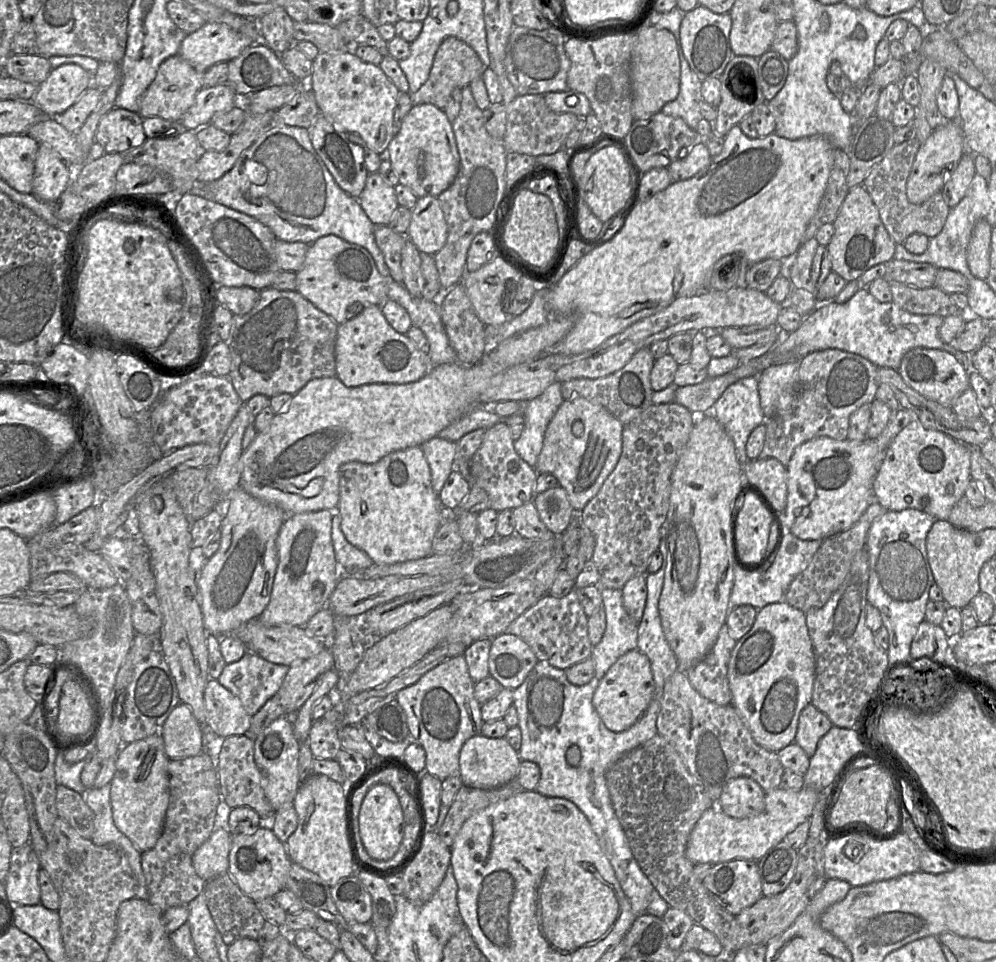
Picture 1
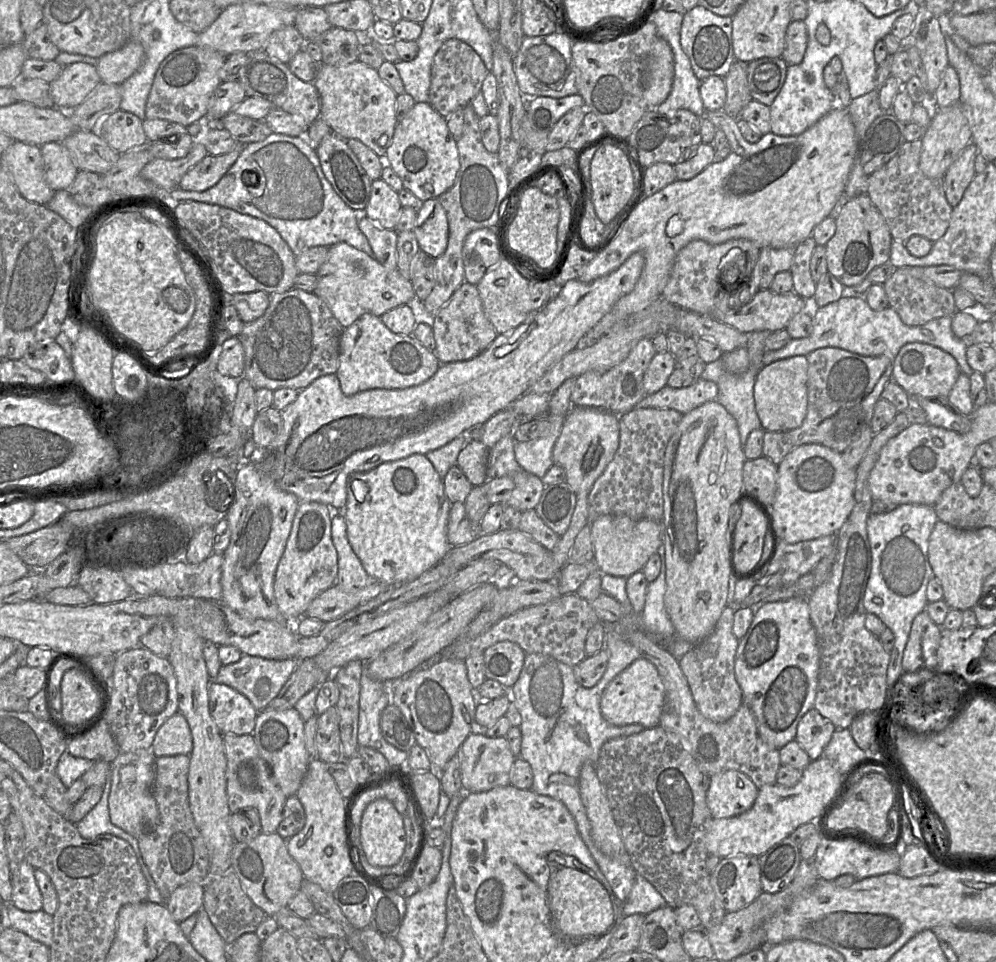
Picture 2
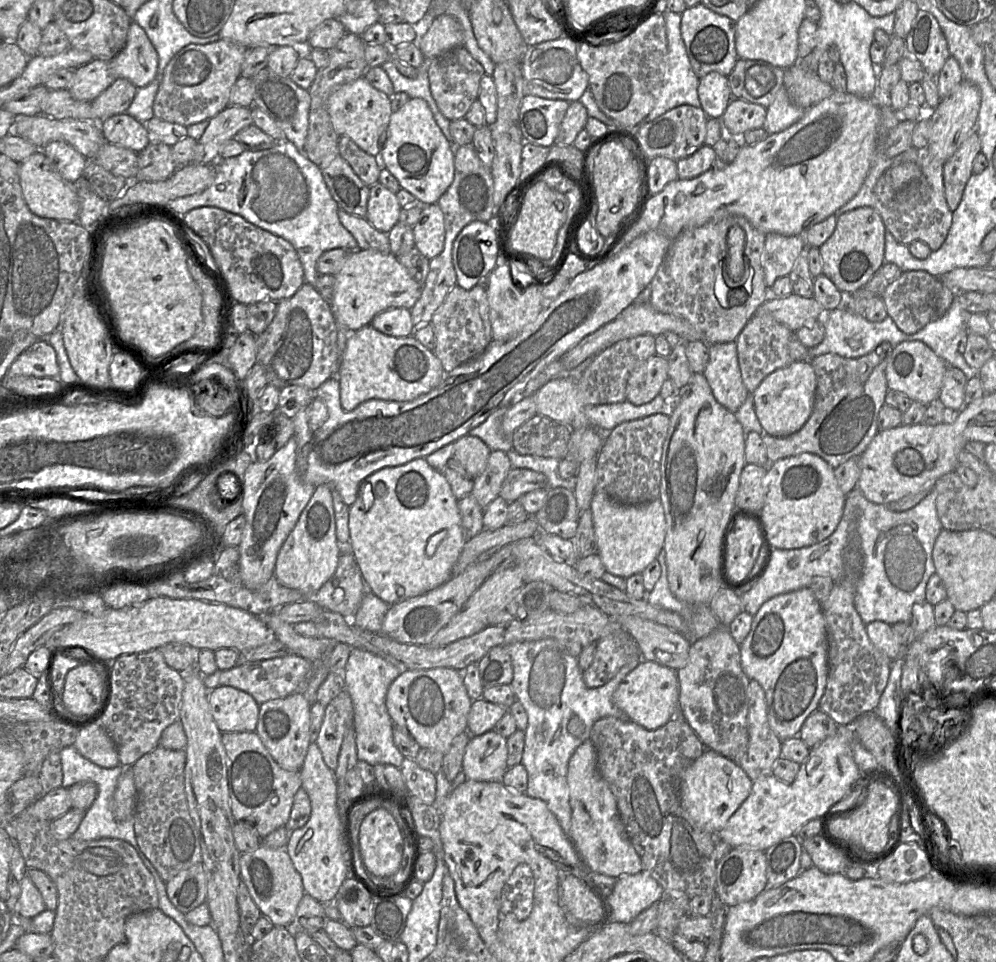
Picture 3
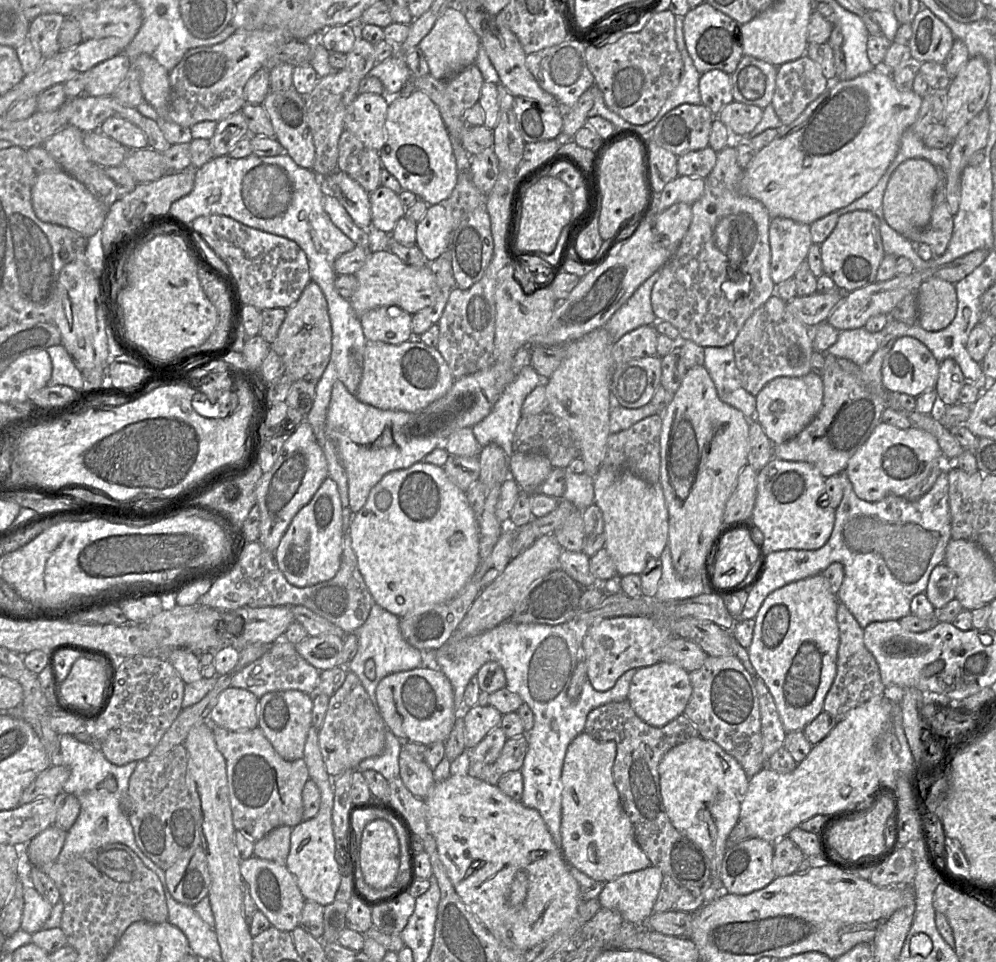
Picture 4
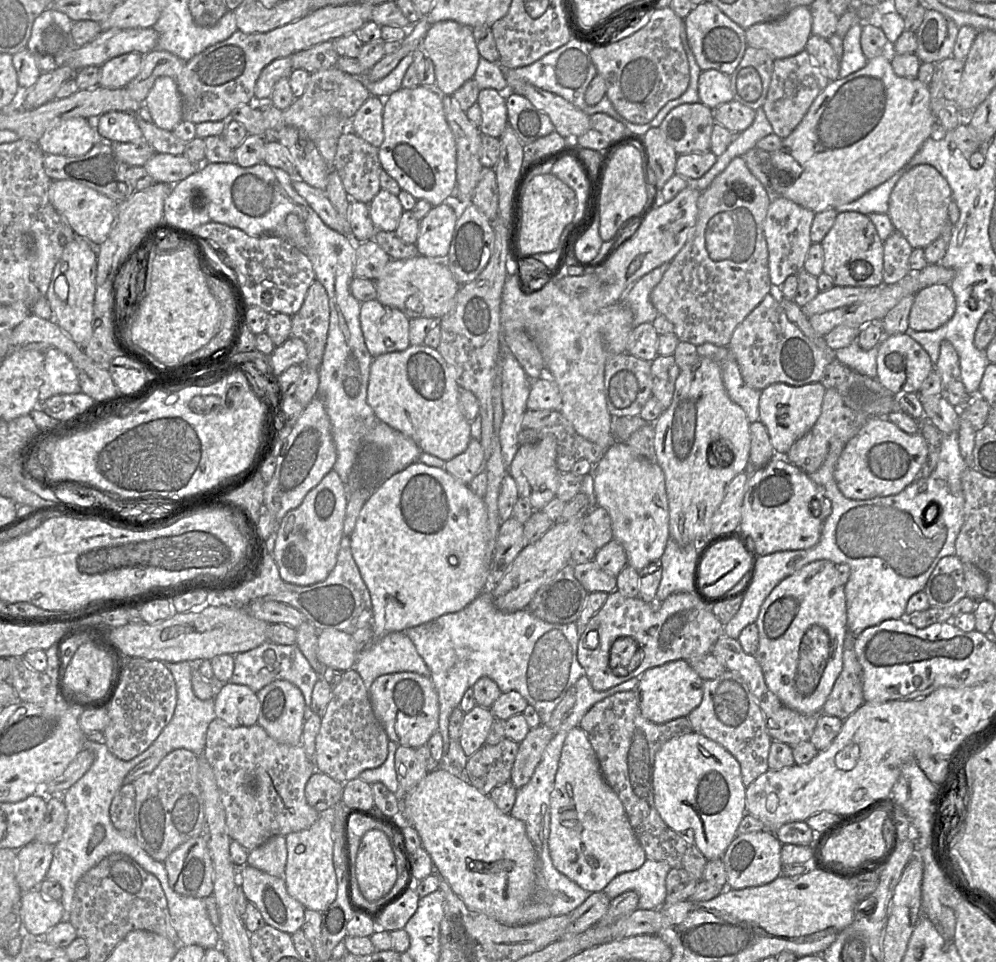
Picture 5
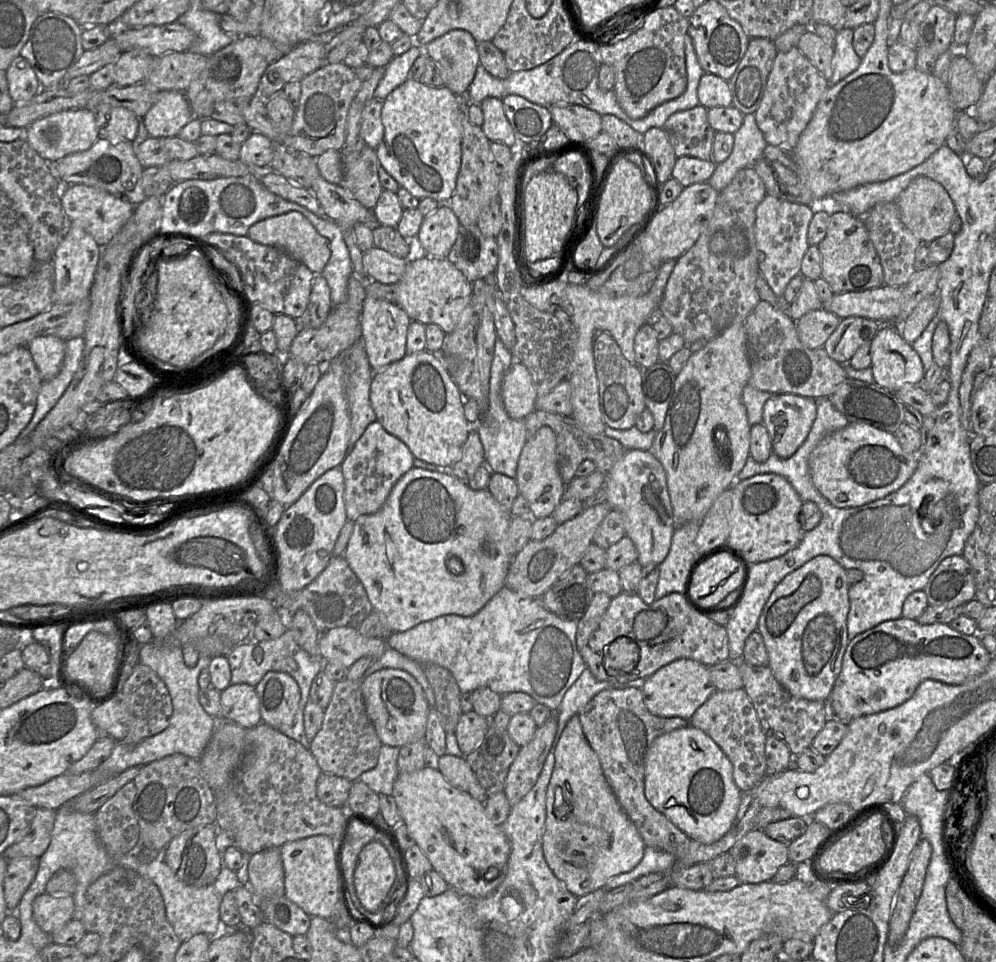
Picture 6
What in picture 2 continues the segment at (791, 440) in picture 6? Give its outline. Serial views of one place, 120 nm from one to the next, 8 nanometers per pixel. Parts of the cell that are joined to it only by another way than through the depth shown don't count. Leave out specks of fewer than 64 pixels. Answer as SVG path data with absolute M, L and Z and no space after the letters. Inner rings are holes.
M805 356L779 360L760 370L754 386L754 400L762 430L786 432L802 425L808 406L807 372L808 361Z

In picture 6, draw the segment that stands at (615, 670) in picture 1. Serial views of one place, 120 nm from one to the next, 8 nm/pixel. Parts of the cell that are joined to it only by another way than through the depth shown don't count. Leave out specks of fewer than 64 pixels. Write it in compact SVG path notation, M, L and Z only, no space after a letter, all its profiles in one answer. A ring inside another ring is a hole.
M692 659L675 660L645 679L641 688L644 703L655 716L690 720L695 711L716 691L709 667Z

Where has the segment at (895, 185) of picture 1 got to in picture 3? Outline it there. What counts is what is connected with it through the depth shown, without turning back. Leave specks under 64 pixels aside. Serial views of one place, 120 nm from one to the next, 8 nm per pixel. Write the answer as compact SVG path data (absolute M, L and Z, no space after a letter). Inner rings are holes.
M913 146L893 158L893 165L902 162L916 163L921 169L920 178L903 189L895 190L887 170L874 187L873 208L881 216L886 230L890 231L899 243L908 246L914 241L922 241L931 251L937 251L947 238L953 215L944 194L944 164L934 158L927 148L917 149Z

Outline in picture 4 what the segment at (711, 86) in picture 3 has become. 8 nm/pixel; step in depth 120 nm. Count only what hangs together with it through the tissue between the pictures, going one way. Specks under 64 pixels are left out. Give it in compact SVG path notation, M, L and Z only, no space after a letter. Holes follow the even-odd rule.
M718 69L702 73L699 80L699 93L702 104L717 116L725 105L734 100L730 75Z

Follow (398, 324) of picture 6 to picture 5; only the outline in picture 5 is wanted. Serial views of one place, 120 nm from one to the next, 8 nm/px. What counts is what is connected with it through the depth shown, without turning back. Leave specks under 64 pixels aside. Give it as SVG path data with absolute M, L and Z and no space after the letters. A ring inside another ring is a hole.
M376 299L361 302L360 324L372 358L406 350L410 346L409 322L402 311Z

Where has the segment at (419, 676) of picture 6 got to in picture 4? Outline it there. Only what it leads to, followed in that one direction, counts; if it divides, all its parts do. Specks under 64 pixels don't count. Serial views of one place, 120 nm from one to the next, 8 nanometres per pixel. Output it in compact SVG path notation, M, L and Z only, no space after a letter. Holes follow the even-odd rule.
M373 604L364 624L357 629L358 648L356 655L346 665L346 670L354 673L360 680L371 702L376 706L376 688L378 683L387 675L408 671L423 666L422 651L408 644L401 635L399 618ZM372 659L375 665L375 676L369 679L365 675L366 661Z

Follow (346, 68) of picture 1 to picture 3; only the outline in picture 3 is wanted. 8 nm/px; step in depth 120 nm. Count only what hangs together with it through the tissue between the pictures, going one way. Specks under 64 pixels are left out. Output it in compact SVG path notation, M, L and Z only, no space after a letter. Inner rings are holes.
M363 76L336 88L328 98L327 109L334 130L339 136L350 137L362 150L373 156L380 154L386 142L393 112L391 97L374 88Z

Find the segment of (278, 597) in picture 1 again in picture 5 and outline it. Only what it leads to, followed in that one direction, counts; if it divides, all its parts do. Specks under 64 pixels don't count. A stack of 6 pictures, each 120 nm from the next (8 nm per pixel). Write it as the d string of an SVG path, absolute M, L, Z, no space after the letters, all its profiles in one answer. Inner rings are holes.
M332 469L305 496L302 503L290 510L281 520L274 539L267 544L280 577L288 583L308 586L325 580L334 569L343 535L348 502L346 486Z

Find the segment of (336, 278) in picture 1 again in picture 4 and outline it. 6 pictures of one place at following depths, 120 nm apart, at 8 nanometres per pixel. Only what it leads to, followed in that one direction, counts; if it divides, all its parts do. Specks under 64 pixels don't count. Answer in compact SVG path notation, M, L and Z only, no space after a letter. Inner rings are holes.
M389 249L371 252L355 276L358 285L349 300L359 316L380 306L398 306L410 314L415 314L434 303L437 298L437 282L430 264L407 264Z

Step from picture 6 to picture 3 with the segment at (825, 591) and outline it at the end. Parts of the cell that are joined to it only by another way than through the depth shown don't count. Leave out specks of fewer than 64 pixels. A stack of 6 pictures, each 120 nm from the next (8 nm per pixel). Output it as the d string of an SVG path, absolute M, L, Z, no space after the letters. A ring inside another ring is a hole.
M809 587L772 597L754 615L750 632L740 644L740 649L743 671L750 680L756 680L765 692L767 717L773 732L782 741L799 736L805 720L819 709L827 684L828 641L821 602Z

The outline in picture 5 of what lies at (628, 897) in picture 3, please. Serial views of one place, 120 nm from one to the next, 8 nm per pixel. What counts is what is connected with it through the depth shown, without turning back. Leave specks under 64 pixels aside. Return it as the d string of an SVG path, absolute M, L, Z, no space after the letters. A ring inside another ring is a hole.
M646 859L640 868L614 877L603 892L613 900L626 891L635 891L639 895L638 909L659 909L665 902L666 877L670 869L671 866L666 862Z

